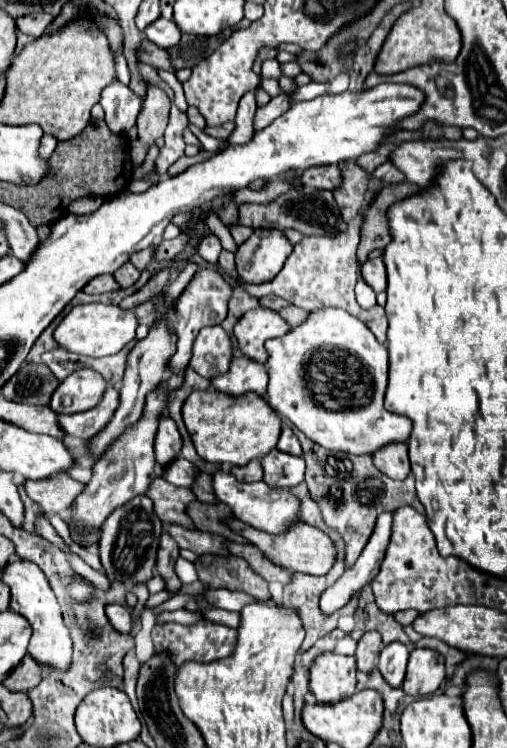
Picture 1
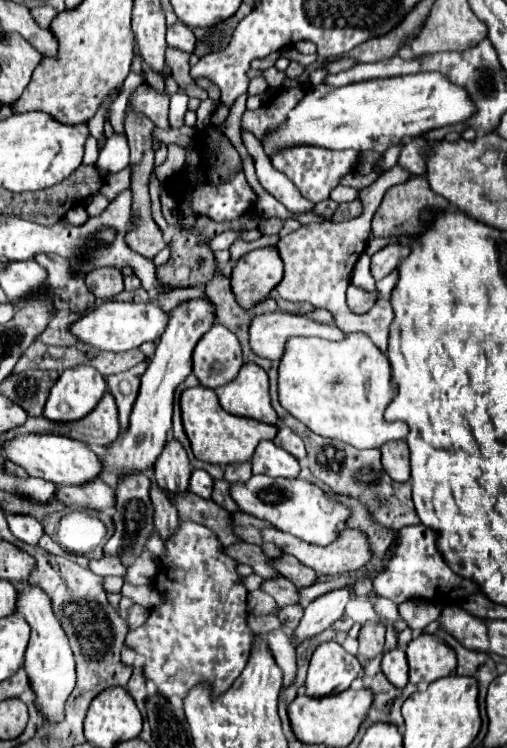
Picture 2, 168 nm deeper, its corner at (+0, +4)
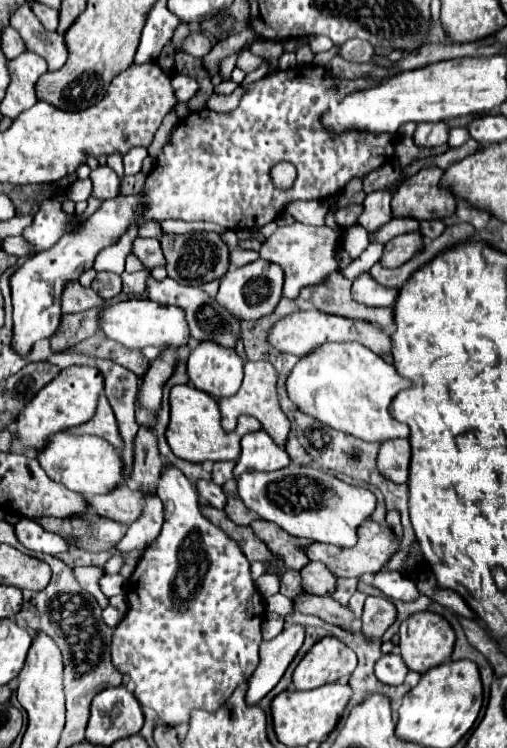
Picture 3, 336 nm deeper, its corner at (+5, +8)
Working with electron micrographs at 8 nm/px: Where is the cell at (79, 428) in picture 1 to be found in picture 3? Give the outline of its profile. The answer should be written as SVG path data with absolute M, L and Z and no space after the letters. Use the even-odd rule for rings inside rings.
M105 396L99 398L99 406L97 406L95 416L87 424L81 424L79 428L73 428L69 432L101 436L107 442L111 442L117 450L123 450L123 440L121 440L119 430L117 430L117 420L115 420L115 414L113 414L113 410L111 410L111 406L109 406Z

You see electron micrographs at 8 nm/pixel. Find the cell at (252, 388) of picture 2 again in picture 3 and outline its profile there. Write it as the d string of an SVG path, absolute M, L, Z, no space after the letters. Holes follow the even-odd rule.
M245 362L245 378L243 378L239 392L231 398L219 398L217 400L219 408L221 408L221 426L225 430L233 430L239 416L243 416L243 414L253 416L261 422L261 428L275 440L275 444L279 444L283 448L287 442L291 424L279 406L275 386L277 386L277 370L273 368L273 364L269 364L269 362Z

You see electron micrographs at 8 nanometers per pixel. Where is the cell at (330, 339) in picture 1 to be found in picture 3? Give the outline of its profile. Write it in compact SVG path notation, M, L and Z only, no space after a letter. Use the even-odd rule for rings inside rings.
M359 342L323 344L311 356L301 358L287 378L287 392L299 408L323 420L323 424L367 442L409 438L409 426L389 414L389 404L399 390L403 390L403 378L393 364L387 364Z

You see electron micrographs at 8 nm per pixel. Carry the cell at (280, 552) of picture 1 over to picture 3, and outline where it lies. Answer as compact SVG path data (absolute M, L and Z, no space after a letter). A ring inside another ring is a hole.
M367 520L363 528L359 528L359 542L353 548L339 548L339 546L315 542L305 552L309 560L323 562L337 578L359 578L363 574L379 572L391 560L391 556L399 550L399 544L401 544L401 538L395 534L393 528L389 528L387 524Z

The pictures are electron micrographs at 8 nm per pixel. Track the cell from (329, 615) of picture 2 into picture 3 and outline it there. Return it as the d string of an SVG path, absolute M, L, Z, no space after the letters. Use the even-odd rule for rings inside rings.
M287 626L279 636L261 644L259 650L259 664L251 678L247 680L245 702L247 706L255 706L267 692L275 688L275 684L285 674L287 666L295 658L297 650L301 648L305 638L303 626Z

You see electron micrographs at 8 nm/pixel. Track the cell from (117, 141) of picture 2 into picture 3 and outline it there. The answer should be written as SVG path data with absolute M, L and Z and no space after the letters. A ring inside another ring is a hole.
M99 166L97 170L93 170L91 182L93 182L91 196L97 200L109 200L119 194L119 178L109 166Z

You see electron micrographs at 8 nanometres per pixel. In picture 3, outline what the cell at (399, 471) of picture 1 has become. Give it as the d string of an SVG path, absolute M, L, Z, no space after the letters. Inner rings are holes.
M397 438L397 440L387 440L387 442L381 444L377 468L387 480L397 482L397 484L407 482L409 462L411 462L409 440Z

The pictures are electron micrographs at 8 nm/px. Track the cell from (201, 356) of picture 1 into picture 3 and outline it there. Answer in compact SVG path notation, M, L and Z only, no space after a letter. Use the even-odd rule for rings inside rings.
M199 344L187 360L191 384L213 398L233 396L243 380L243 360L221 344Z

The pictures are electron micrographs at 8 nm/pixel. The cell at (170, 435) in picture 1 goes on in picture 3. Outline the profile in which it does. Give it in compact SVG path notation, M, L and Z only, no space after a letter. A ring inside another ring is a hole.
M173 466L165 468L165 472L161 474L161 480L157 484L157 496L163 500L163 508L165 508L165 522L163 528L159 532L159 536L147 546L147 550L143 552L133 576L131 576L131 584L127 584L127 602L129 602L129 610L125 614L125 618L117 624L117 628L113 630L113 640L111 640L111 660L113 666L121 672L127 674L131 678L131 682L135 684L135 698L145 706L155 710L157 718L167 724L167 726L179 726L179 724L187 724L191 718L193 710L207 710L207 712L215 712L219 710L225 700L233 694L233 690L237 686L241 686L243 682L247 682L247 676L251 676L251 672L255 670L255 664L259 662L259 644L263 642L261 638L261 624L265 620L265 602L263 596L257 592L257 586L251 578L251 570L249 570L249 560L245 558L245 554L241 552L239 544L235 544L235 540L227 538L217 526L213 526L199 510L199 494L195 490L195 486Z

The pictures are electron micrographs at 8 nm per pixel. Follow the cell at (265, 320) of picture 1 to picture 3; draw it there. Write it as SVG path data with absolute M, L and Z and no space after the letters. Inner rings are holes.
M301 310L301 312L295 312L291 316L285 316L283 320L279 320L271 328L269 340L271 340L271 344L275 344L275 348L289 352L289 354L295 354L295 356L307 356L307 354L315 352L325 342L359 342L359 344L367 346L371 352L375 352L377 356L385 356L385 354L391 356L391 346L393 346L391 336L387 336L373 322L325 314L319 310Z

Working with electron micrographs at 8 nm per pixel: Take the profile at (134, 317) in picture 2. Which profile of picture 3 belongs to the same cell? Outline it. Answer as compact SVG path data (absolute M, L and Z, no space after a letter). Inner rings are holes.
M133 298L127 302L107 306L101 312L101 330L105 332L107 338L117 340L119 344L135 350L143 350L147 346L157 346L161 350L183 348L191 338L183 308L157 304L157 302L151 302L149 298Z

